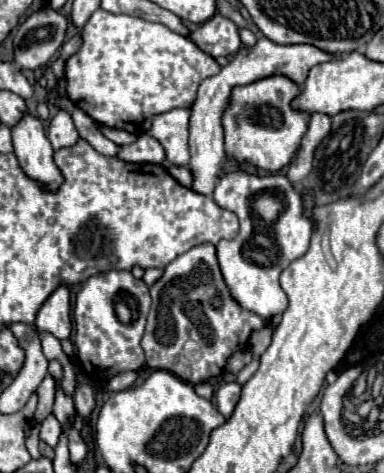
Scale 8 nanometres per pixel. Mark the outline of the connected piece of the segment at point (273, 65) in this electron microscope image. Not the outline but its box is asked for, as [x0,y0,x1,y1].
[189,37,337,195]

